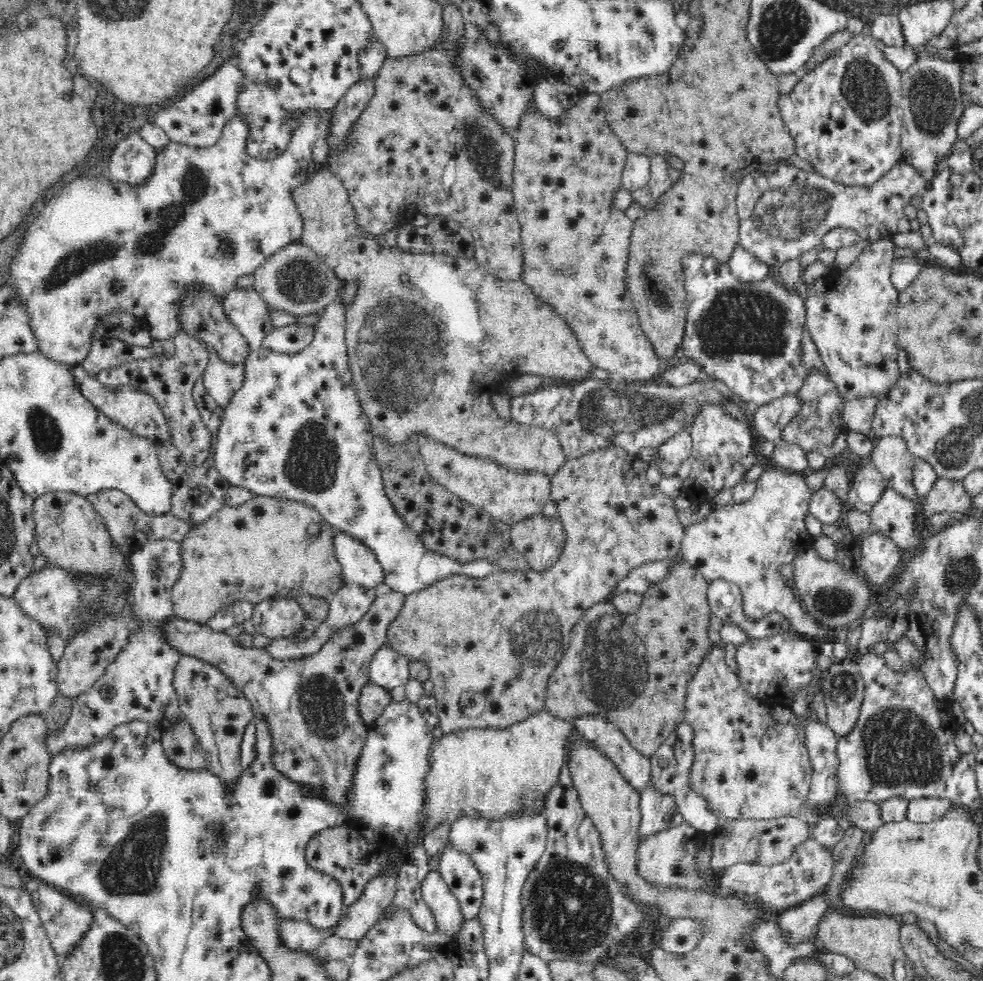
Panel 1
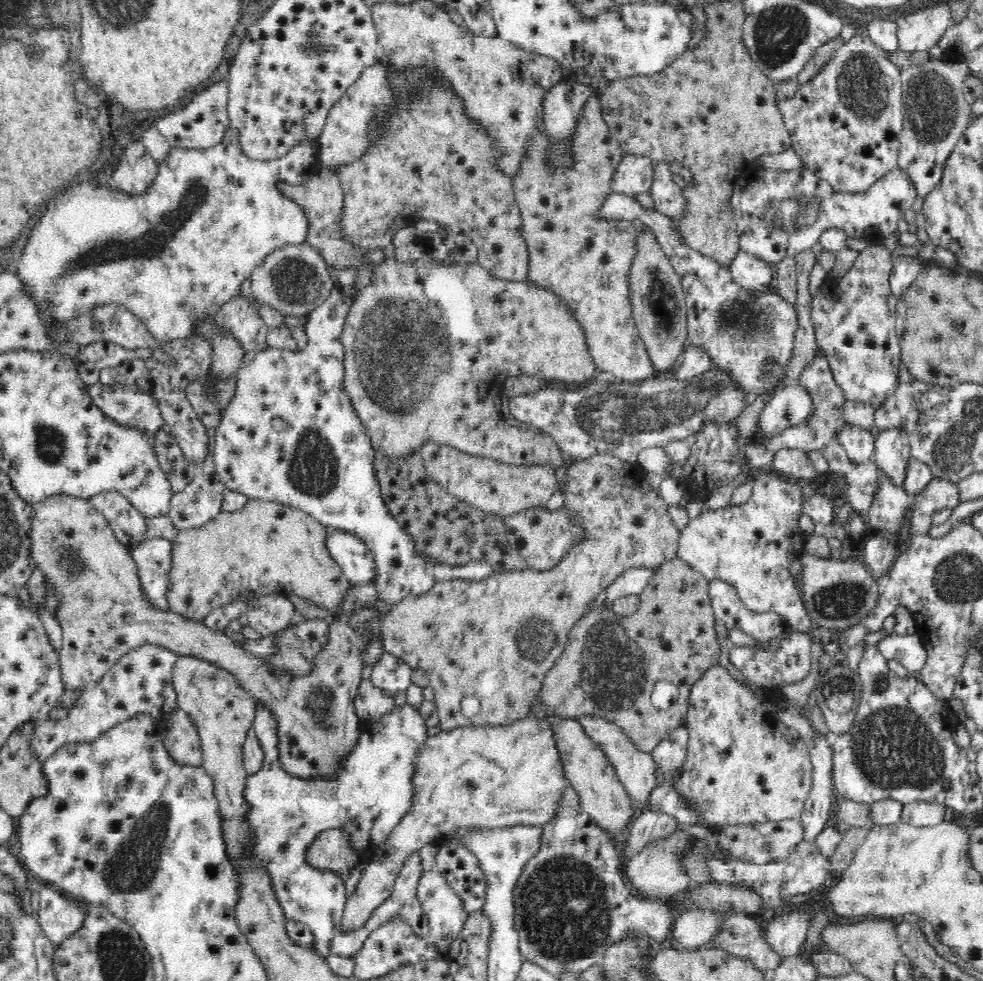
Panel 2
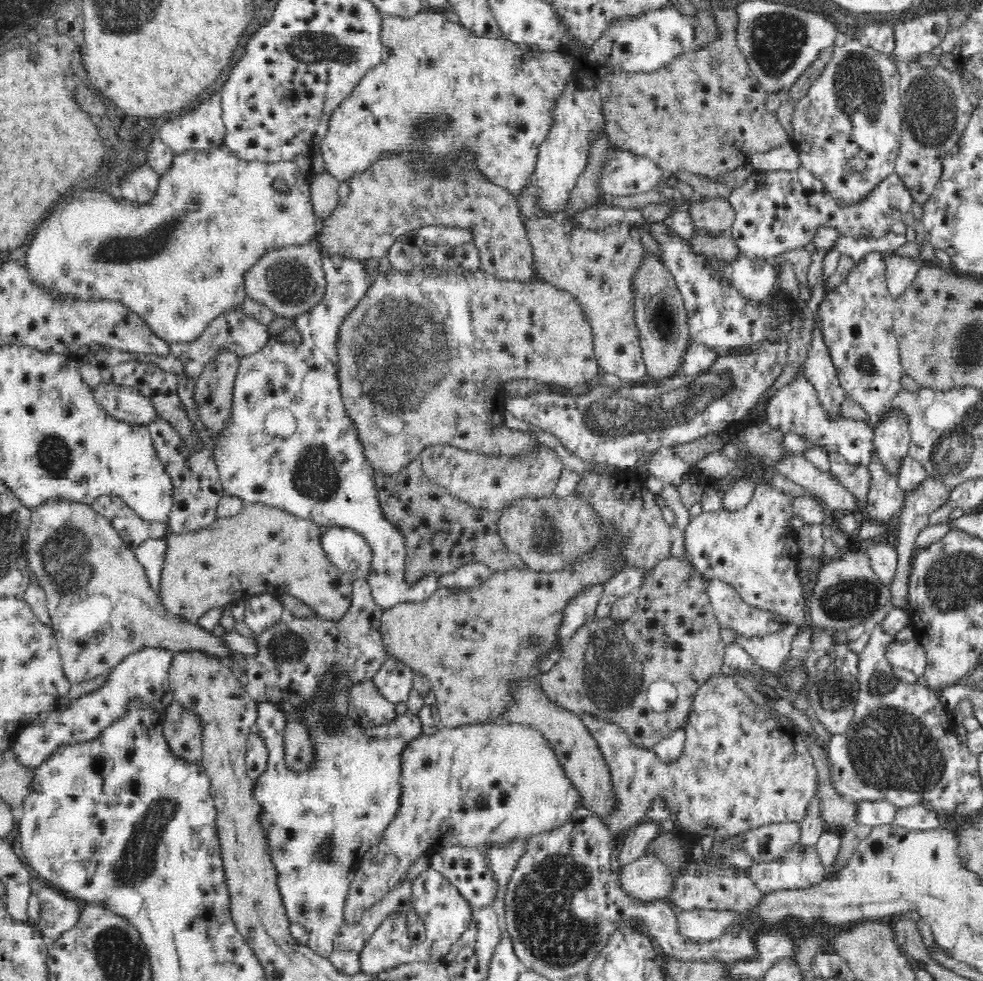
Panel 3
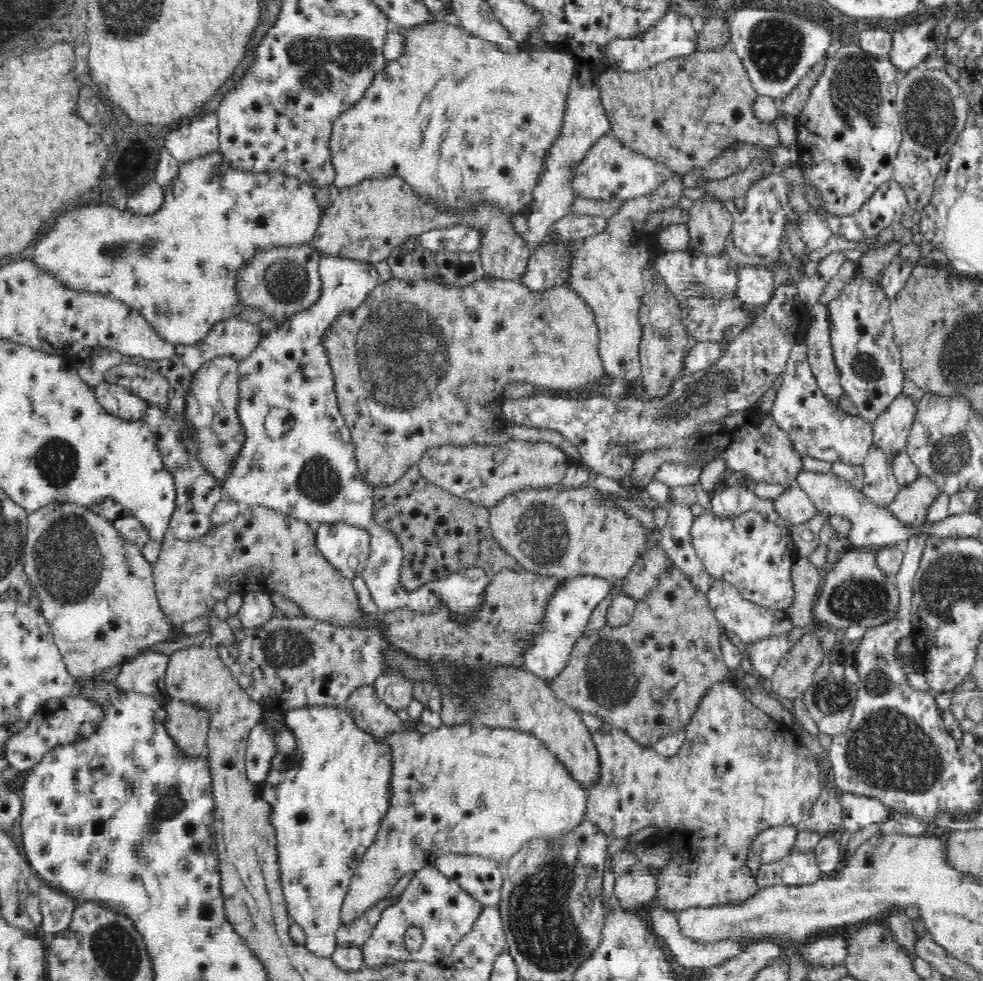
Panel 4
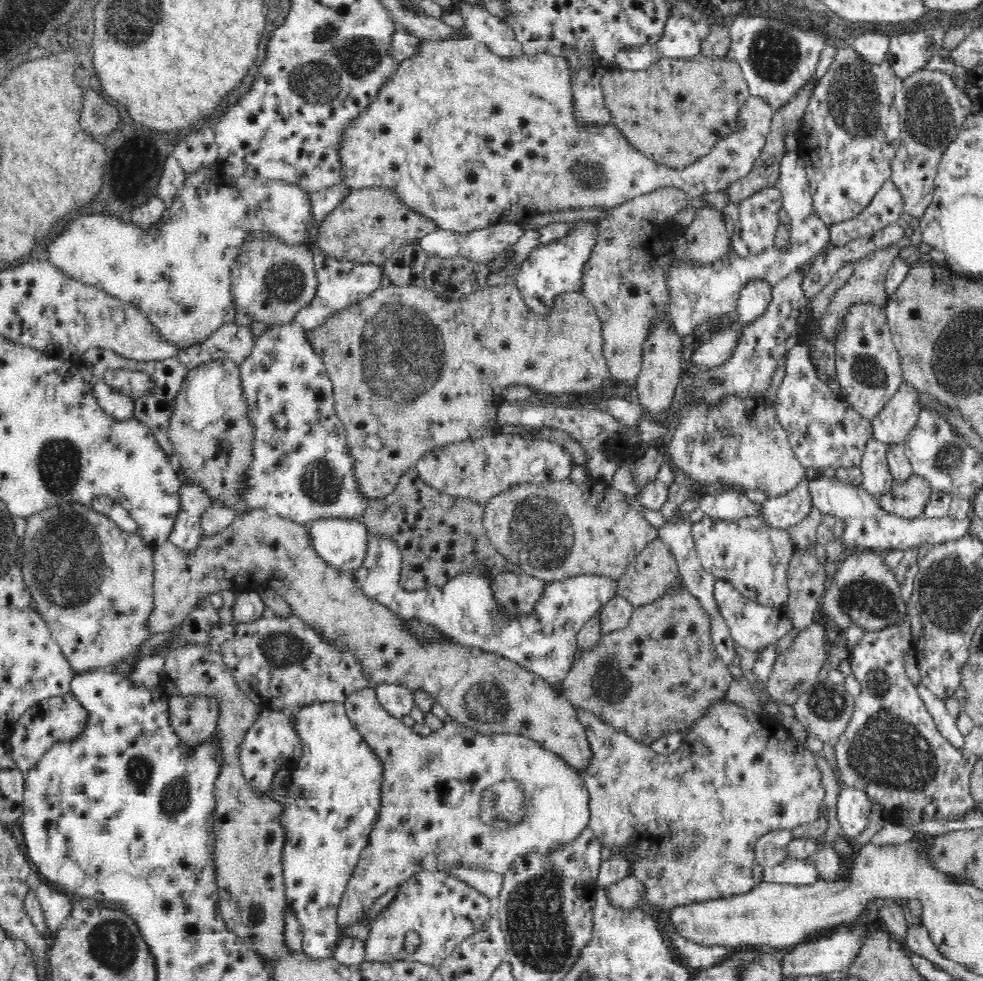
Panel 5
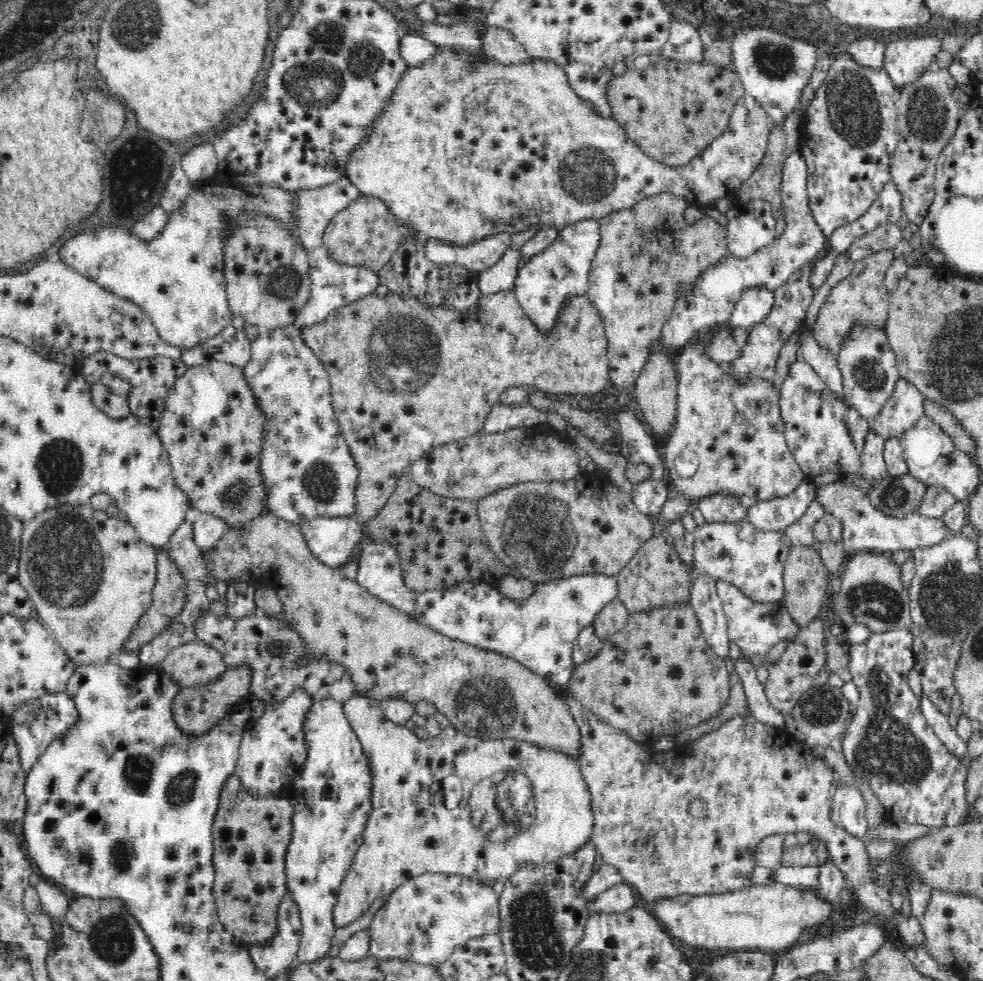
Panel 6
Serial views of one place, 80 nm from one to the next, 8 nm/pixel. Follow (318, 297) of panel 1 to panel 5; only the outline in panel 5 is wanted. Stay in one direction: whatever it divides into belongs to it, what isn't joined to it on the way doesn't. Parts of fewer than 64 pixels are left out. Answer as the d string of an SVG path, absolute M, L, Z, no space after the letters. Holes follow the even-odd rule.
M252 238L232 268L232 301L238 306L237 312L269 326L288 324L301 308L314 300L318 290L315 252L311 246Z

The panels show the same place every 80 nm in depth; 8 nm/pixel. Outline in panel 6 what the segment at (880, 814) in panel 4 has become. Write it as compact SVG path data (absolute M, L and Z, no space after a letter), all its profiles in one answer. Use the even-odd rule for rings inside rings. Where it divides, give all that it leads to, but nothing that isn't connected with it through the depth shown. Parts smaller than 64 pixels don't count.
M835 786L831 796L831 820L854 838L867 834L867 804L860 789Z

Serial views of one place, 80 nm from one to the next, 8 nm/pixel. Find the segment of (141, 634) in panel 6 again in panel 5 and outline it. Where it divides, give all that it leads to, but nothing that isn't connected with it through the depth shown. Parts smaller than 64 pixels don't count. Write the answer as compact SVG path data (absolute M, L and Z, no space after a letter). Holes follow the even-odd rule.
M253 508L237 515L234 520L212 536L203 536L189 551L166 541L152 548L154 612L150 624L155 634L172 631L174 627L188 624L192 611L209 600L212 594L240 593L262 588L273 588L290 602L292 614L304 619L304 623L322 631L326 639L340 639L348 643L356 653L365 672L369 672L372 688L378 683L400 683L412 690L426 689L434 700L451 716L451 722L458 722L482 734L516 733L538 741L546 750L557 754L581 777L592 764L592 747L588 742L586 727L580 722L578 711L556 687L542 677L521 668L513 660L498 654L486 652L474 655L464 647L449 644L419 644L401 625L400 617L389 612L381 604L367 598L355 584L352 575L345 574L328 564L312 546L308 526L281 517L263 508Z

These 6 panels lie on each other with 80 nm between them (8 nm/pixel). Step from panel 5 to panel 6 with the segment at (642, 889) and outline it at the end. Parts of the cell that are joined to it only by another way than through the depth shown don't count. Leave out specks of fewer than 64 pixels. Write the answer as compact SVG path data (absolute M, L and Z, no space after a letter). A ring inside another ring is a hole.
M625 882L598 894L589 908L591 908L591 914L596 910L603 910L607 914L622 913L631 910L636 906L636 902L638 902L638 896L634 886Z

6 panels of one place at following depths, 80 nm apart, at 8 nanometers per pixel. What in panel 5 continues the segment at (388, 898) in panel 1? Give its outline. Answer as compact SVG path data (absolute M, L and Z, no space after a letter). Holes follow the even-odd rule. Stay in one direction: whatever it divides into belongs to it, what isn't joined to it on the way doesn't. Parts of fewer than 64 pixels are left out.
M372 687L355 690L348 696L344 705L348 718L360 731L364 741L382 757L384 780L382 808L376 826L372 830L368 845L363 847L338 910L337 923L341 928L359 922L364 912L378 898L388 890L404 884L422 869L439 868L440 871L447 871L448 867L454 865L468 865L504 874L509 871L511 862L520 852L540 850L545 853L571 841L589 824L589 792L583 777L538 741L516 733L482 734L458 722L444 722L437 731L421 736L414 733L401 719L390 715L380 704ZM446 780L462 780L466 784L464 798L458 806L448 806L446 800L440 800L439 786ZM504 782L515 782L523 792L524 814L518 822L508 824L514 830L492 826L482 820L482 796L494 786L506 786Z

